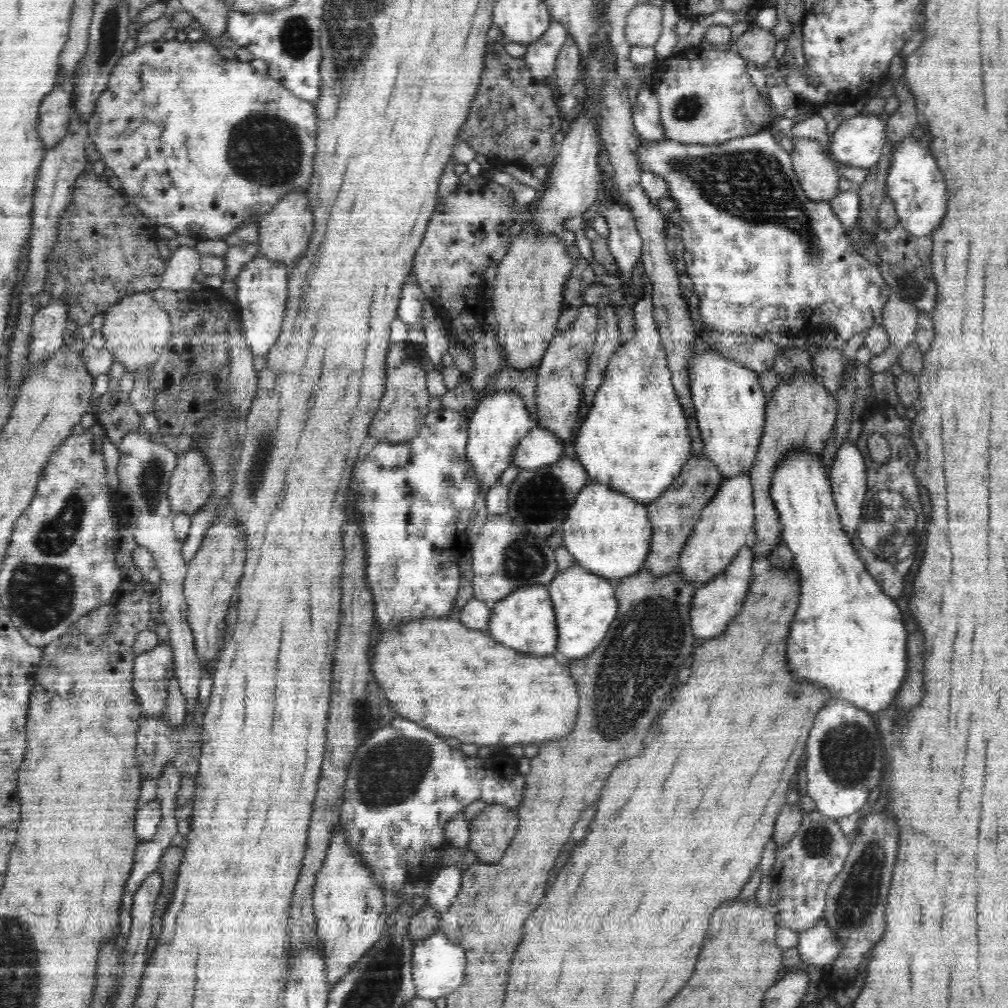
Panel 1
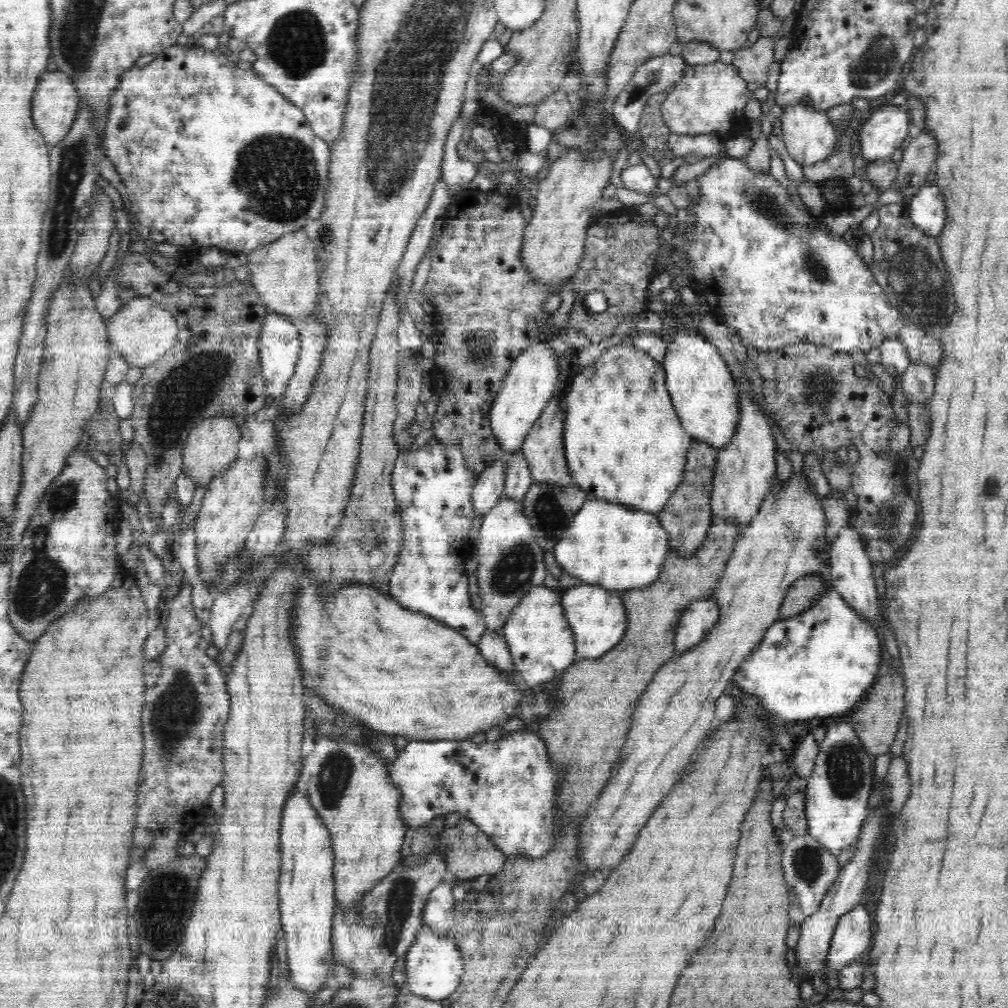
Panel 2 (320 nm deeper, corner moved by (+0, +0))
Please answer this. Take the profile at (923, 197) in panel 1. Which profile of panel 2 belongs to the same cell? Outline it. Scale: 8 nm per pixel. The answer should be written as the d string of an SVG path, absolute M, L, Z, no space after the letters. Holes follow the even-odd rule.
M936 182L919 187L907 205L911 221L918 229L932 237L943 232L947 222L946 203Z

